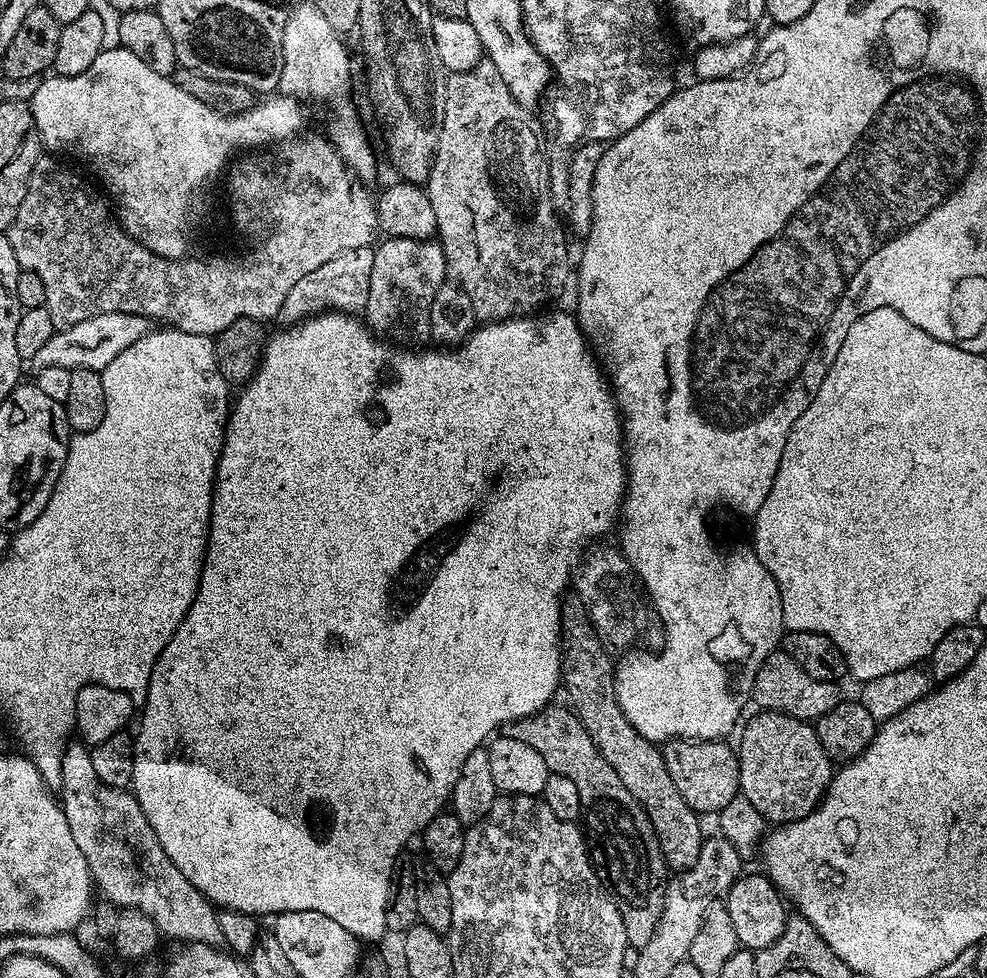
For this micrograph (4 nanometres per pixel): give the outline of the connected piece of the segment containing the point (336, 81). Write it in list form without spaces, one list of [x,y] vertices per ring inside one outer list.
[[[311,2],[297,3],[288,13],[282,34],[282,78],[279,91],[286,96],[305,98],[317,96],[328,100],[340,96],[348,88],[348,52],[344,49],[341,33],[335,32],[318,14]]]

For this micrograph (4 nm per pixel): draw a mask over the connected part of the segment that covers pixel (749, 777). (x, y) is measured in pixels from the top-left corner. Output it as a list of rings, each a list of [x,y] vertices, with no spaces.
[[[760,710],[755,714],[757,716],[748,725],[747,723],[743,725],[744,733],[740,736],[740,744],[738,743],[739,795],[748,799],[761,818],[769,825],[779,826],[806,818],[819,808],[821,800],[824,799],[828,791],[828,783],[834,775],[834,762],[826,754],[815,727],[809,721],[787,716],[785,712]]]

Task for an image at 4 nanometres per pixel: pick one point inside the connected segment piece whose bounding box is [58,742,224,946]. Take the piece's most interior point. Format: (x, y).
(125, 859)

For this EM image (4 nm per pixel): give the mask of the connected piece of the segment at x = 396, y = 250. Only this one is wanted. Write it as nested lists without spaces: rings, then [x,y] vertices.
[[[393,236],[381,241],[374,248],[374,266],[370,266],[370,294],[362,313],[363,319],[377,337],[387,338],[400,346],[423,345],[420,343],[430,337],[430,302],[434,302],[434,294],[448,276],[444,248],[435,239],[411,240]]]

